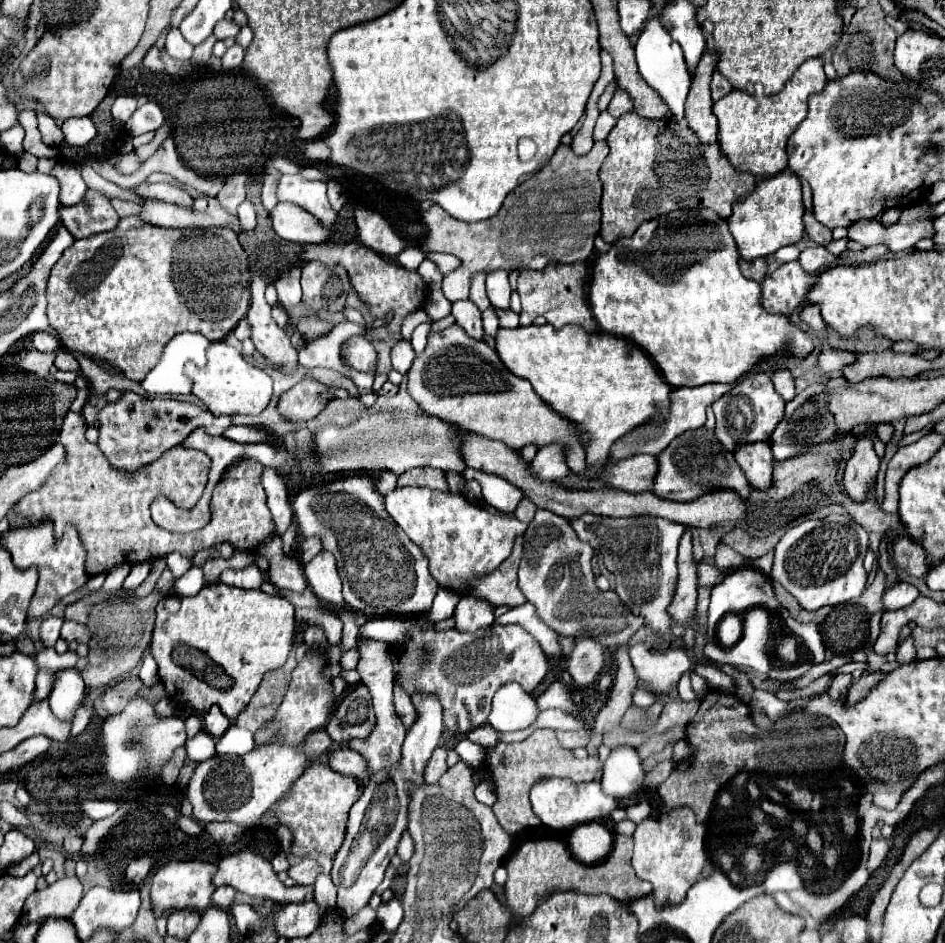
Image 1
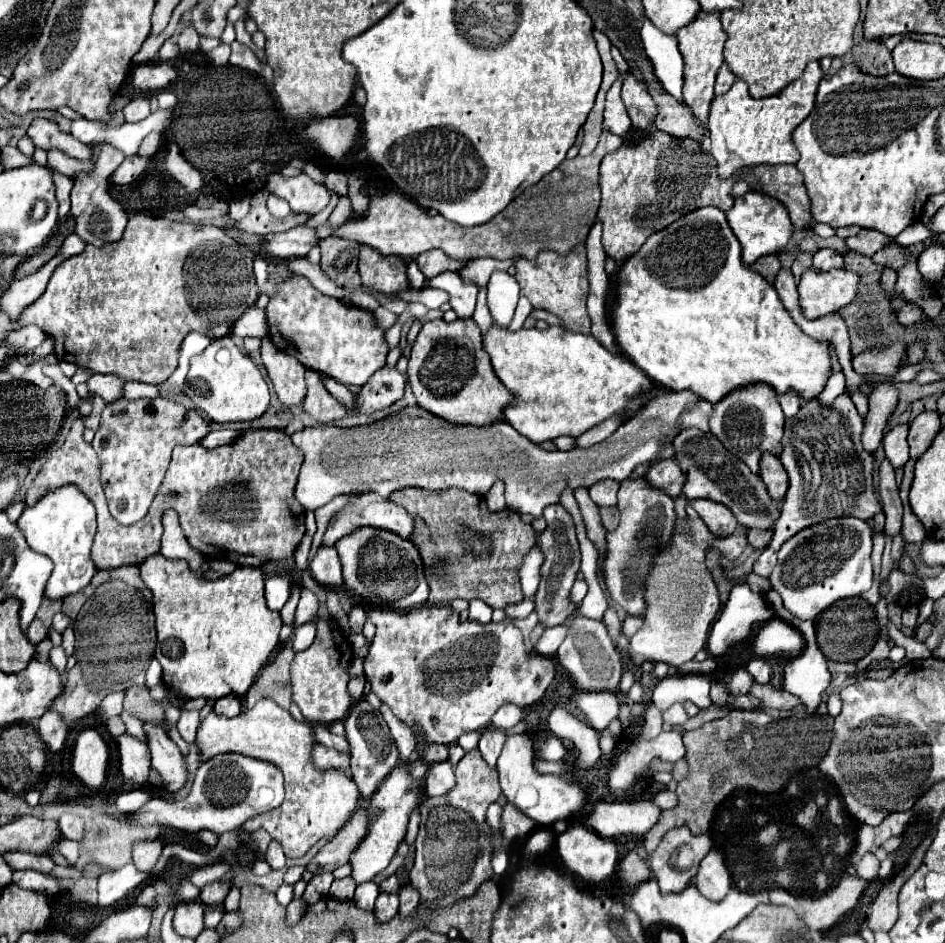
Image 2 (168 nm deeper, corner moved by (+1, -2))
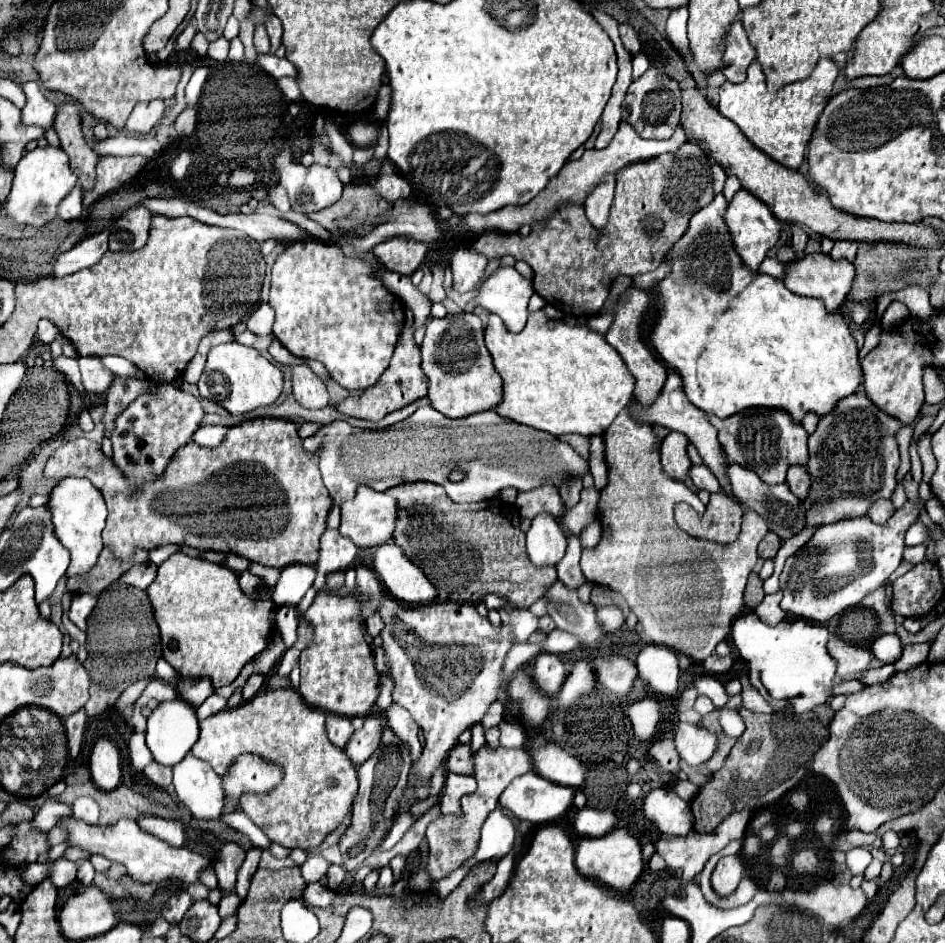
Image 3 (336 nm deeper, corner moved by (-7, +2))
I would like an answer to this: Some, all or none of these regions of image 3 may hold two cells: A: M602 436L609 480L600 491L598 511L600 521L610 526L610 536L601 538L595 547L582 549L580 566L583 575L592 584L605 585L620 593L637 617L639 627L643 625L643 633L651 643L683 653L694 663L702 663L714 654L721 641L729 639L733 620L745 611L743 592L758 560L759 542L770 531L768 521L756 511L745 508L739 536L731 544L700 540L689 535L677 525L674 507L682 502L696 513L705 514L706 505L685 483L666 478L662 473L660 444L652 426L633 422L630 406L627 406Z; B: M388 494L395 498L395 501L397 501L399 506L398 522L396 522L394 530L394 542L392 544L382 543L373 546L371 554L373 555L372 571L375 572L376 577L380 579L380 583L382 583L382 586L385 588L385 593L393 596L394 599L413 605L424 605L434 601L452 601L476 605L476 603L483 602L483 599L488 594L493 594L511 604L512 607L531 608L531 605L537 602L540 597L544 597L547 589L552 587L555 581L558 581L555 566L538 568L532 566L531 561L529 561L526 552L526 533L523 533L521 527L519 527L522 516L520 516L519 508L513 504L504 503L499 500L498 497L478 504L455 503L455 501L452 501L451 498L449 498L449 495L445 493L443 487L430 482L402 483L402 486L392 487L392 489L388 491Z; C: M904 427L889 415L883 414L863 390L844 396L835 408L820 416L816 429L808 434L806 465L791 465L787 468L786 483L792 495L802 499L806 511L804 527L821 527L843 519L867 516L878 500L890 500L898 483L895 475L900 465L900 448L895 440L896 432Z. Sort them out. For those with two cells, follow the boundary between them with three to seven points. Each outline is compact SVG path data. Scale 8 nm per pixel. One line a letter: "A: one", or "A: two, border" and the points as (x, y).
A: one
B: two, border (393, 543), (396, 543), (422, 570), (435, 588), (437, 600)
C: two, border (804, 466), (808, 474), (809, 485), (802, 500)

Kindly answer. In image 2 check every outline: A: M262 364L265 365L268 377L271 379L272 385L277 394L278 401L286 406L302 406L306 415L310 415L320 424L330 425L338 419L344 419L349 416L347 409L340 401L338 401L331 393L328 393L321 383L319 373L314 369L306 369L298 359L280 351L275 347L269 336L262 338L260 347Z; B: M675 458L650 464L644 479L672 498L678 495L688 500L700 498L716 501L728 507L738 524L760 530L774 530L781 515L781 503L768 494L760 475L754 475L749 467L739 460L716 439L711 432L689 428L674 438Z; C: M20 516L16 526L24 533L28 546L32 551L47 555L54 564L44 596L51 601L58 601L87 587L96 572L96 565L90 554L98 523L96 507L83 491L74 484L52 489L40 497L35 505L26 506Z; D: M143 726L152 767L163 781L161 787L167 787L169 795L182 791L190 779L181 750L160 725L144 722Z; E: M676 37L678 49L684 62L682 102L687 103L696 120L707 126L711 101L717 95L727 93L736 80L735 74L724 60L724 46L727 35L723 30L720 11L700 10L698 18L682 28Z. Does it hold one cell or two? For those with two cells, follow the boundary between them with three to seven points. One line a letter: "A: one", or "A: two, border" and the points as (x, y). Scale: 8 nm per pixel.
A: two, border (306, 369), (304, 371), (306, 394), (302, 400), (302, 405)
B: two, border (675, 458), (684, 476), (682, 493)
C: one
D: one
E: two, border (724, 61), (718, 68), (713, 83), (713, 91), (716, 95)

